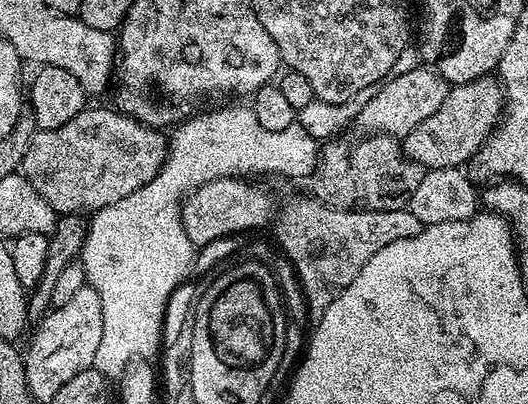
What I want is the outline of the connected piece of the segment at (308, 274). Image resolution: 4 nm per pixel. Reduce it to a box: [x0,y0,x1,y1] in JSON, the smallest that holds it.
[276,198,426,322]

